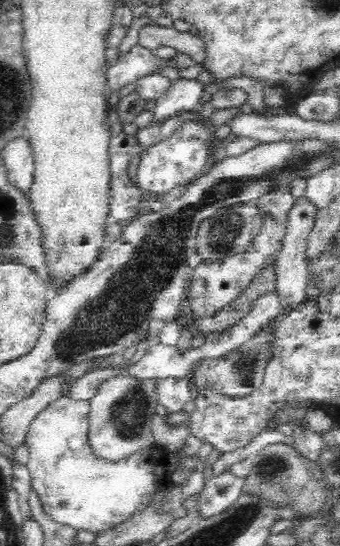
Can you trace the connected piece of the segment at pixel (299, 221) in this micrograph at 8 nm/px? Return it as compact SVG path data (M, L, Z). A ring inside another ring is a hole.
M304 197L295 200L295 204L288 213L288 223L285 231L285 237L282 241L281 251L276 255L273 263L275 292L279 299L279 312L277 317L286 317L288 313L296 311L302 307L302 303L307 301L307 239L312 229L315 215L318 209L312 207L312 204Z

